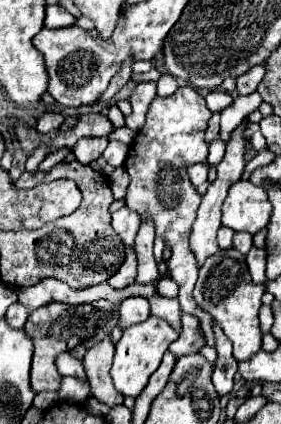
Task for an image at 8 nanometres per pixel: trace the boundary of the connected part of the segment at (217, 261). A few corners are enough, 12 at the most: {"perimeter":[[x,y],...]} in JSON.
{"perimeter":[[217,251],[199,267],[193,299],[233,343],[237,361],[261,351],[265,285],[245,255]]}

